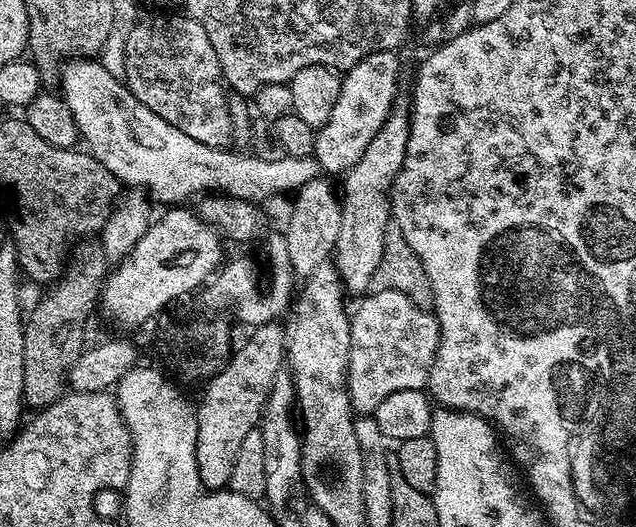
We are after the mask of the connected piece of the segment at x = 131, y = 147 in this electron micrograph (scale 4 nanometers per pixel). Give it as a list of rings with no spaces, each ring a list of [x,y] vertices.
[[[69,59],[64,62],[63,68],[60,70],[59,78],[61,77],[61,89],[59,89],[60,96],[64,98],[67,107],[70,108],[71,115],[74,117],[74,123],[76,125],[80,140],[85,145],[84,148],[88,152],[93,154],[94,159],[99,163],[103,163],[103,167],[107,167],[107,171],[111,171],[111,175],[117,177],[118,182],[124,183],[127,186],[132,187],[137,191],[144,191],[154,202],[162,201],[162,206],[173,207],[181,201],[184,197],[189,197],[192,193],[200,194],[202,191],[220,191],[222,194],[228,195],[230,198],[240,199],[242,201],[250,201],[253,203],[261,203],[264,197],[273,197],[276,193],[289,193],[292,194],[294,191],[299,190],[307,184],[311,178],[318,176],[319,166],[313,157],[280,157],[274,161],[264,161],[258,157],[252,155],[235,155],[229,153],[224,157],[220,148],[204,145],[199,143],[199,139],[191,139],[191,135],[183,135],[183,131],[179,131],[177,127],[171,123],[167,123],[159,115],[155,115],[155,111],[151,111],[151,107],[147,107],[143,103],[139,103],[139,99],[135,99],[135,95],[129,89],[129,86],[125,84],[124,80],[116,78],[111,75],[110,72],[105,70],[105,67],[101,65],[100,60],[97,59]]]

